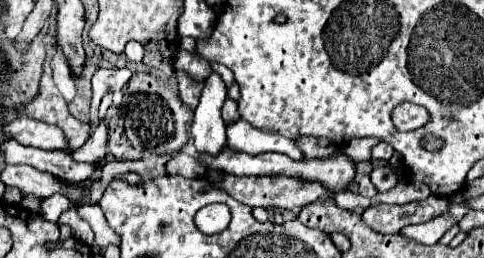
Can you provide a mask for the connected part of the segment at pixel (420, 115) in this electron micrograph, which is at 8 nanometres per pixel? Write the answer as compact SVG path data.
M409 103L409 113L413 113L413 129L417 129L417 127L421 127L423 123L429 121L427 109L423 109L421 105L411 105L411 103Z

